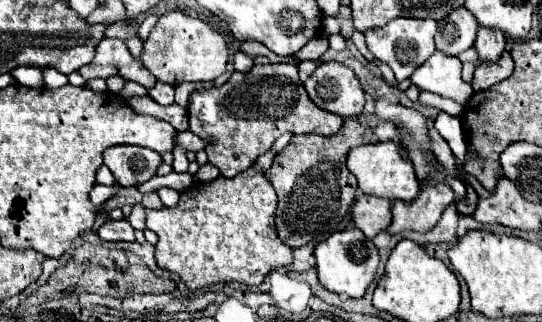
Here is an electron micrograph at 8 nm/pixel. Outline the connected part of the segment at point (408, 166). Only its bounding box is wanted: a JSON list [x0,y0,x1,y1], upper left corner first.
[348,141,420,201]

